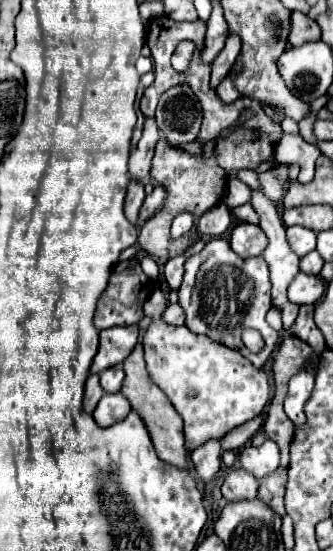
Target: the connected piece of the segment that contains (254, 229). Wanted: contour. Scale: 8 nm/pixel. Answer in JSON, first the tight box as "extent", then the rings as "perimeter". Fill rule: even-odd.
{"extent":[231,222,267,258],"perimeter":[[[241,222],[231,230],[231,248],[241,258],[259,256],[267,248],[267,236],[259,226]]]}

